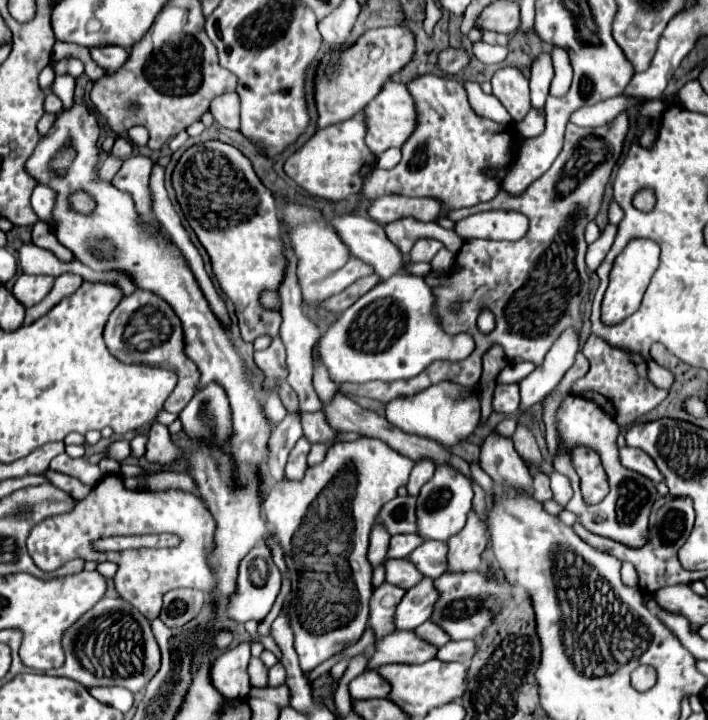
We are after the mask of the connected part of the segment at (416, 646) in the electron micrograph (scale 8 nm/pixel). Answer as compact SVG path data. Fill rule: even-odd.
M392 632L380 638L374 644L374 654L368 660L366 668L376 670L384 664L422 664L436 656L436 646L428 646L428 642L420 642L414 632Z

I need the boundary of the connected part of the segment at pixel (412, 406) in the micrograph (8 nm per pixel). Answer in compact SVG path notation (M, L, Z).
M440 382L414 396L388 402L386 420L408 434L418 434L444 446L454 446L460 440L468 438L480 422L480 400L472 388L464 388L452 382Z

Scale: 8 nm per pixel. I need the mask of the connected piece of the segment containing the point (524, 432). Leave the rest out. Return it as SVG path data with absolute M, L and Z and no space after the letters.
M518 424L516 432L512 434L512 442L514 442L516 452L522 458L528 458L532 462L540 462L542 460L540 450L538 450L538 444L536 444L536 438L534 438L534 434L524 424Z

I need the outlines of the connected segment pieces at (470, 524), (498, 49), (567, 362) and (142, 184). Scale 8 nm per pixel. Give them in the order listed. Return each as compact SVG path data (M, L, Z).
M474 512L456 538L448 540L448 572L472 572L482 568L482 552L486 548L486 528Z
M474 42L472 54L484 64L500 64L506 58L506 48L504 46L490 46L484 42Z
M574 330L564 332L546 354L544 364L538 366L532 374L518 382L520 386L520 412L532 408L540 402L552 388L558 386L564 372L574 364L574 354L578 350L578 338Z
M134 154L132 158L124 160L124 166L114 176L112 182L120 190L128 190L134 196L134 202L136 202L136 208L138 208L142 220L158 226L158 222L152 218L152 200L150 200L150 190L148 190L152 166L154 166L154 162L148 156Z

